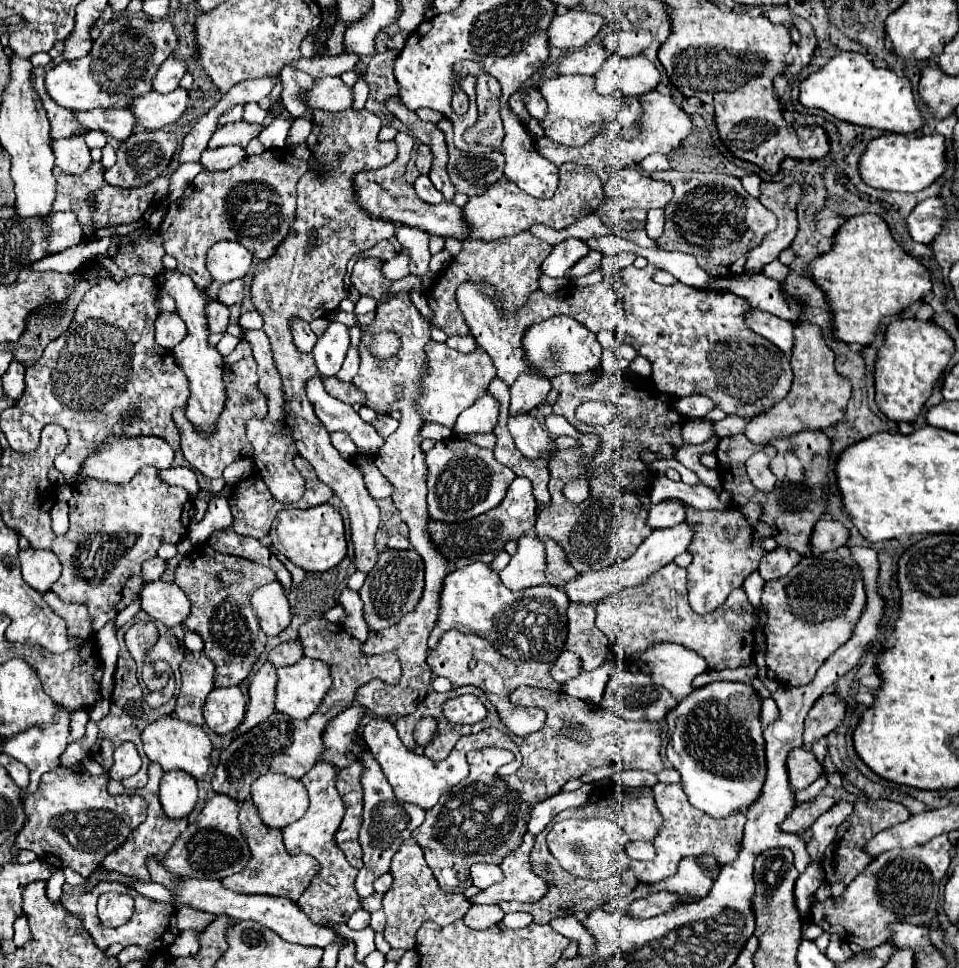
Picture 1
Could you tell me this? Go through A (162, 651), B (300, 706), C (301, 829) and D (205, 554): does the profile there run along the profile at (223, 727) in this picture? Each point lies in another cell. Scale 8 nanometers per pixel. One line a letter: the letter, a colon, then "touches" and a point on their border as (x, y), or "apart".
A: apart
B: apart
C: apart
D: touches (226, 686)

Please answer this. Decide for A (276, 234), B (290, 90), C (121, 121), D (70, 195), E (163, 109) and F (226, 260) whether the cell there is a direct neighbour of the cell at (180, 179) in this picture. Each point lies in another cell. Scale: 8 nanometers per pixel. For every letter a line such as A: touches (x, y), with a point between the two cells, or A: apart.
A: touches (188, 184)
B: apart
C: apart
D: touches (169, 186)
E: apart
F: apart

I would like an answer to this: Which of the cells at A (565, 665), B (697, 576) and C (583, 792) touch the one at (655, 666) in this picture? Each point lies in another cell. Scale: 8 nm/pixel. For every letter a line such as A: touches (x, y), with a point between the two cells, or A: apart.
A: apart
B: apart
C: apart

